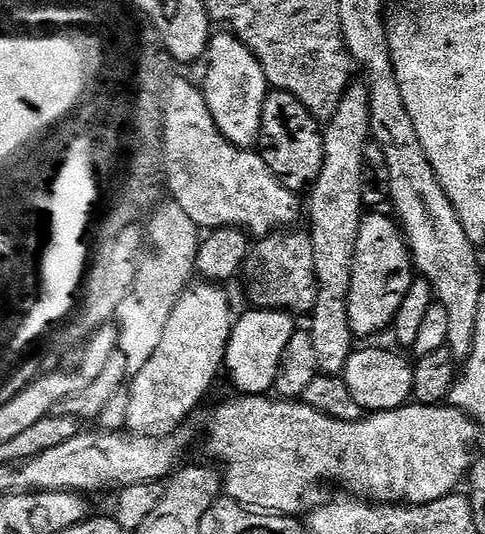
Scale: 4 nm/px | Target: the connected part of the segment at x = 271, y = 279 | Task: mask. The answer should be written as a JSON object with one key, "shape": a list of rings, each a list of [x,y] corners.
{"shape":[[[280,230],[262,237],[247,256],[241,276],[247,279],[247,296],[255,308],[292,314],[307,314],[314,308],[319,288],[315,284],[313,242],[306,231],[295,231],[299,230]]]}

